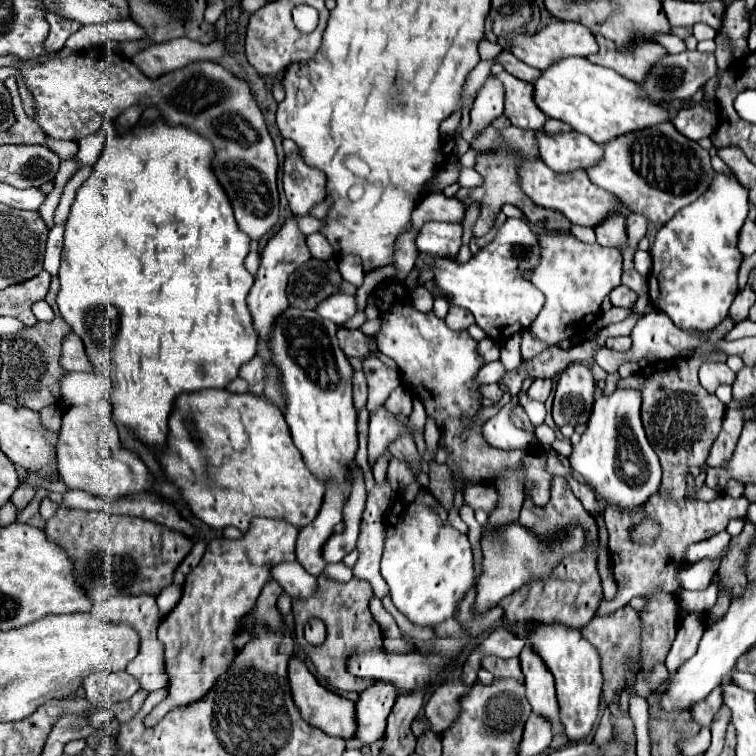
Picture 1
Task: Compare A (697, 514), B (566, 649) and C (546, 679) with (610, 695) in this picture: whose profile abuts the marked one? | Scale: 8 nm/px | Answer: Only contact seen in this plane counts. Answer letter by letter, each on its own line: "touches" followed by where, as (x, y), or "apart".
A: touches (613, 612)
B: touches (599, 657)
C: apart

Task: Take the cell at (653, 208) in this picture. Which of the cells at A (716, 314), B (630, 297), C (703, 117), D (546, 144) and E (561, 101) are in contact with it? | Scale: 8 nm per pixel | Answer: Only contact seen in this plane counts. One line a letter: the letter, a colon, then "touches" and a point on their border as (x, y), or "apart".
A: touches (690, 203)
B: apart
C: touches (682, 133)
D: touches (598, 161)
E: touches (636, 129)

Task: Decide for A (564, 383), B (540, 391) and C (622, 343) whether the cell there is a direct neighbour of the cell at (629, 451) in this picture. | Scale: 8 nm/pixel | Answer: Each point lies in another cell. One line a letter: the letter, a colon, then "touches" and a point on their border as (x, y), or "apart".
A: touches (591, 409)
B: apart
C: apart

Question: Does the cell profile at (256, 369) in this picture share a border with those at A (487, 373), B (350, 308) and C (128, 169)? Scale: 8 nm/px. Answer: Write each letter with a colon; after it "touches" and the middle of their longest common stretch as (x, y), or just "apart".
A: apart
B: apart
C: touches (246, 363)

